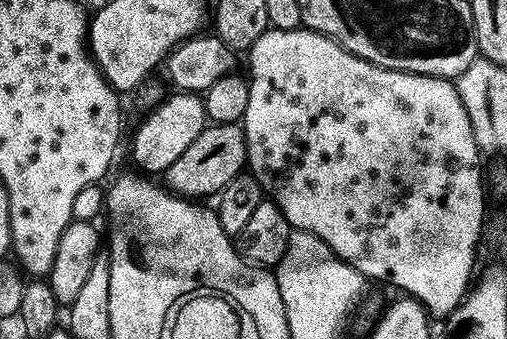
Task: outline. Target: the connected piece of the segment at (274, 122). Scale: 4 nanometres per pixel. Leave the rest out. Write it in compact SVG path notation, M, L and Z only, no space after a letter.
M273 26L271 29L262 33L262 37L258 37L258 41L254 41L254 45L246 52L246 59L248 59L248 71L250 82L248 88L250 89L250 97L253 104L272 102L272 120L269 123L248 123L243 124L244 140L246 141L246 149L248 150L248 162L246 164L247 170L252 176L260 182L264 189L264 194L271 202L278 205L278 209L282 209L282 213L286 217L286 221L292 228L297 231L305 231L306 233L314 233L326 245L330 245L330 249L339 259L346 260L354 269L358 269L358 273L364 275L365 280L372 281L377 279L380 283L389 283L392 287L397 287L400 293L405 296L417 299L418 302L423 303L425 309L428 310L429 316L447 317L452 314L455 309L463 301L465 295L470 290L472 279L472 266L476 263L476 246L480 243L480 230L484 227L484 187L486 191L486 183L480 180L480 158L482 152L476 146L476 138L474 131L470 125L470 117L466 113L466 105L462 105L462 97L458 93L455 82L450 79L439 79L438 77L430 77L429 75L415 75L414 73L406 73L405 71L391 71L385 67L379 67L373 63L367 63L362 57L358 57L354 53L347 51L342 45L338 45L330 37L326 37L317 31L309 31L307 29L299 29L300 31L283 31L282 28Z

